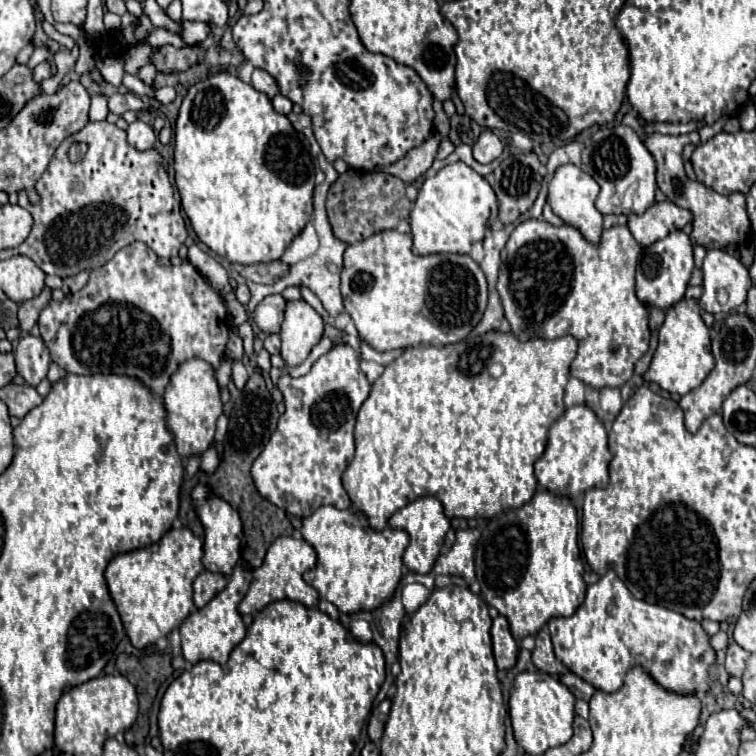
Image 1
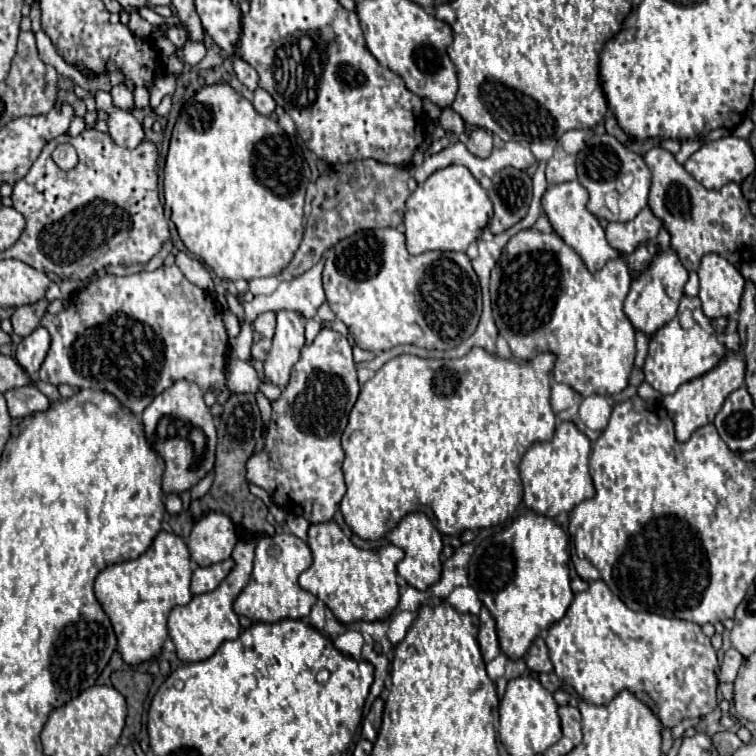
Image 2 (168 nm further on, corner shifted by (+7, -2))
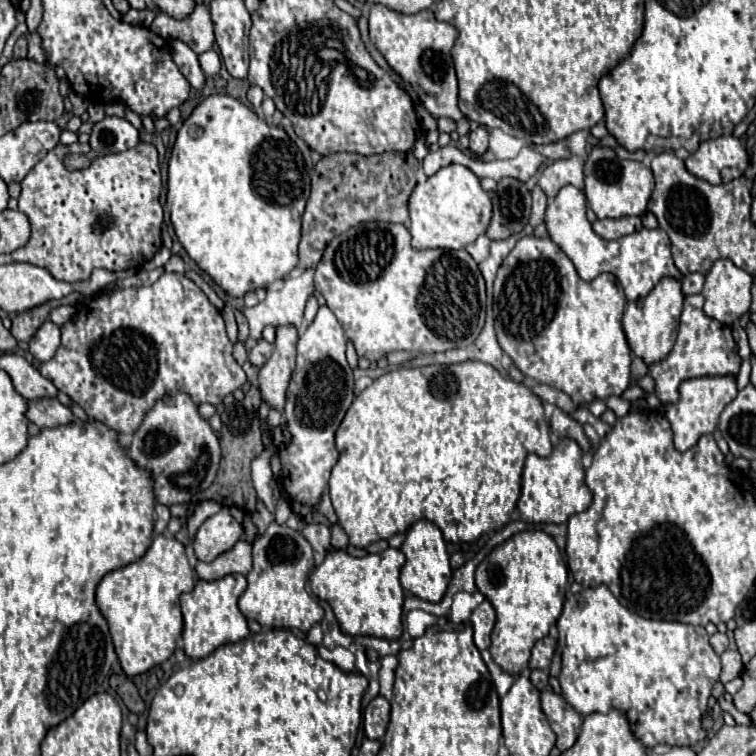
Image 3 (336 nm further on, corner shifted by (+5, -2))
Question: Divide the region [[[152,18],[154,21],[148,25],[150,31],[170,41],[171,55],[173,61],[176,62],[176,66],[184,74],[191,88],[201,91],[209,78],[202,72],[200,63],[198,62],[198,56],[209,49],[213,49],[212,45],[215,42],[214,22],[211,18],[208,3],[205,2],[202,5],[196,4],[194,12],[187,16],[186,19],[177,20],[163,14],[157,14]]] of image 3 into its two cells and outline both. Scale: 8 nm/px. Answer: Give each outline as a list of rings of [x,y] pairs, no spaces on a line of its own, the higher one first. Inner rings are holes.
[[[208,3],[196,4],[194,12],[186,19],[177,20],[163,14],[152,18],[154,21],[148,27],[157,36],[167,41],[182,41],[198,55],[213,49],[215,28]]]
[[[179,40],[170,41],[171,55],[176,66],[186,77],[192,89],[202,90],[205,82],[209,80],[202,72],[198,62],[198,54],[194,53],[186,43]]]

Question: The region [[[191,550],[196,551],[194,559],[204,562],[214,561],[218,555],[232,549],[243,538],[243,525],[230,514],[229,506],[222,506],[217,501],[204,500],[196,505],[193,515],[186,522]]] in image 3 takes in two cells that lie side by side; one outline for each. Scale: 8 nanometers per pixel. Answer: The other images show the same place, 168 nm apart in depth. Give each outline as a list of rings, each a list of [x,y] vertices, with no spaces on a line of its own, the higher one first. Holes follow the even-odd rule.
[[[213,499],[204,500],[196,505],[193,515],[186,522],[190,546],[192,546],[194,542],[195,534],[200,528],[200,525],[204,523],[208,517],[212,517],[214,514],[216,515],[220,509],[222,509],[222,505],[217,503],[217,501],[213,501]]]
[[[229,506],[208,517],[200,525],[191,550],[196,551],[194,559],[204,562],[214,561],[218,555],[232,549],[243,538],[243,525],[230,514]]]

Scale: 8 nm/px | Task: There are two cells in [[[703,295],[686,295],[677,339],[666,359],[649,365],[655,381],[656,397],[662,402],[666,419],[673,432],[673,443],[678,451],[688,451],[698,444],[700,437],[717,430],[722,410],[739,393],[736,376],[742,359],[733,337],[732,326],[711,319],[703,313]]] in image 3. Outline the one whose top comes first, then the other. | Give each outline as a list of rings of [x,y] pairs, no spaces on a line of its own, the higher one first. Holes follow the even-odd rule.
[[[702,294],[684,297],[677,339],[675,339],[672,352],[663,361],[649,365],[649,374],[655,381],[656,397],[662,402],[663,407],[679,400],[679,386],[686,379],[706,376],[736,378],[740,371],[742,359],[738,355],[738,347],[732,335],[732,326],[711,319],[703,313],[703,302]]]
[[[706,376],[682,381],[679,386],[679,400],[663,407],[673,432],[673,443],[678,451],[688,451],[698,444],[700,437],[717,430],[722,410],[739,393],[736,382],[733,376]]]

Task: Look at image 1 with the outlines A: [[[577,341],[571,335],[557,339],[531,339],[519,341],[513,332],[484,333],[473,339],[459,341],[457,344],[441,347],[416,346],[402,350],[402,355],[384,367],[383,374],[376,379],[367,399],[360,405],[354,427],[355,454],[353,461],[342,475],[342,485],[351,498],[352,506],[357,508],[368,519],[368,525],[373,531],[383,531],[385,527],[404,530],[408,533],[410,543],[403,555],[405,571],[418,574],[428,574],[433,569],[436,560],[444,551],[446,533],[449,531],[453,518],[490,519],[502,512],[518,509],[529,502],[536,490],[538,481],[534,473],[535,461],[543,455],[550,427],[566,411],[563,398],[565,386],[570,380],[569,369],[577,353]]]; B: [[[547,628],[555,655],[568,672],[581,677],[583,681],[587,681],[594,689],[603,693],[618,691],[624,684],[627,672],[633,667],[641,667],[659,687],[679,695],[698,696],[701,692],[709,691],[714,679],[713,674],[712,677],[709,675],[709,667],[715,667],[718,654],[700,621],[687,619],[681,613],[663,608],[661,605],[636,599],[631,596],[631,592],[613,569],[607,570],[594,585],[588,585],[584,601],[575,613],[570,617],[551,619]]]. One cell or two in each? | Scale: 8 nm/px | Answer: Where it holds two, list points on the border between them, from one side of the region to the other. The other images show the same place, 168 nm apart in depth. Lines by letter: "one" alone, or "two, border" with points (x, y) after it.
A: two, border (449, 520), (434, 496), (420, 496), (399, 508), (388, 519), (388, 525)
B: one

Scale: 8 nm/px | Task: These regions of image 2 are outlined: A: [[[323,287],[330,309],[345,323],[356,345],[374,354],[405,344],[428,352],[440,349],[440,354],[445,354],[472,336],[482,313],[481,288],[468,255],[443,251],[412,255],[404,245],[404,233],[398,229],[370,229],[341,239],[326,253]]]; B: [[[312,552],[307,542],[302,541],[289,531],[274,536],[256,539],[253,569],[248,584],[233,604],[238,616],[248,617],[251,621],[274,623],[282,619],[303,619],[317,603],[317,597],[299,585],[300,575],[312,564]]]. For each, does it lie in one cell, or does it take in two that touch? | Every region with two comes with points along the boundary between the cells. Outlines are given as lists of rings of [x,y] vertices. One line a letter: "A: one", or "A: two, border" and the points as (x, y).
A: one
B: one

